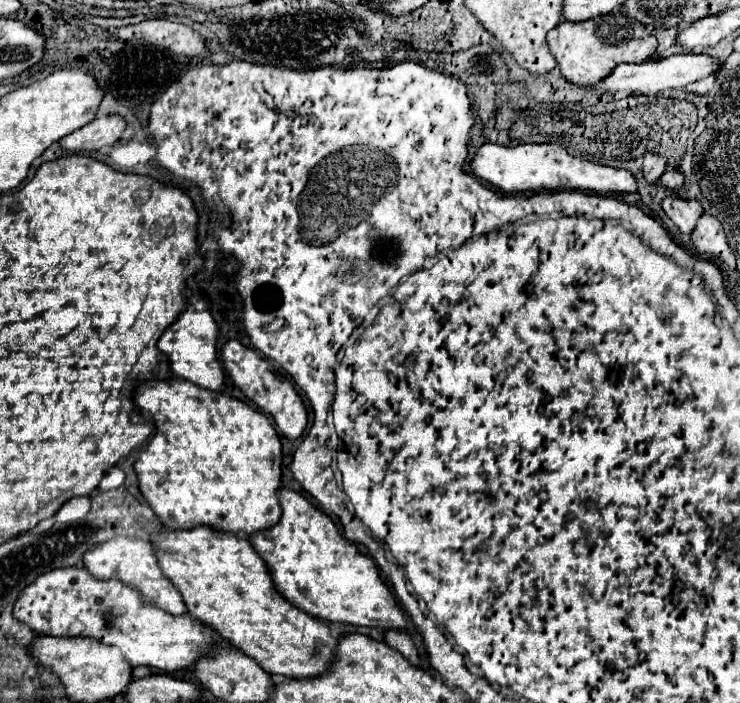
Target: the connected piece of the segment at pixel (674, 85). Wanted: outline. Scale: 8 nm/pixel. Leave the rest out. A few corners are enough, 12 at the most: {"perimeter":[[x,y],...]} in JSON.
{"perimeter":[[680,53],[614,67],[590,91],[656,95],[708,77],[718,61]]}

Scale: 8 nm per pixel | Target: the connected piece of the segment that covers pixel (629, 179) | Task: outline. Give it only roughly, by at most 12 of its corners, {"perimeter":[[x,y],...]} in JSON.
{"perimeter":[[484,143],[474,177],[504,193],[634,193],[630,171],[560,145]]}

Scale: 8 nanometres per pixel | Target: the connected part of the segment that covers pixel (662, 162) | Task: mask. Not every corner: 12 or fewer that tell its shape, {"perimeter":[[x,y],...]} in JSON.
{"perimeter":[[646,153],[642,171],[648,183],[656,183],[666,171],[666,159]]}

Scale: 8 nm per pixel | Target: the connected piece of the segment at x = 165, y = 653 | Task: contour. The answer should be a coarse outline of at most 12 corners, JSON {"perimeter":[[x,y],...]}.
{"perimeter":[[78,567],[20,591],[40,635],[88,635],[130,665],[192,667],[212,643],[196,619]]}

